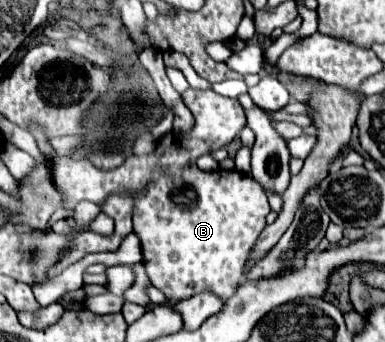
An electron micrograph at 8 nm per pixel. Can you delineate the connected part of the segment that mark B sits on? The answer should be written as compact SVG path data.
M189 88L181 96L183 96L187 108L195 116L195 128L191 132L187 132L185 136L169 134L169 136L165 136L165 140L161 140L157 144L153 154L149 154L149 156L129 155L123 166L119 166L111 172L97 170L89 160L83 160L83 158L57 156L55 166L53 166L55 182L65 192L65 200L63 200L65 208L75 208L77 202L81 202L81 200L89 200L89 202L95 202L101 206L109 194L125 192L125 190L137 194L141 190L141 186L149 184L147 192L137 198L137 206L135 206L135 214L133 214L133 230L141 240L143 266L145 266L153 286L159 288L171 302L187 300L201 292L213 292L213 294L221 296L221 300L227 300L229 296L233 296L235 288L243 282L243 266L249 258L249 252L251 252L257 236L265 228L265 216L271 212L271 208L269 208L269 202L267 202L267 196L265 196L261 184L257 184L249 174L207 174L195 166L195 158L199 158L201 154L207 154L211 150L223 148L239 134L239 130L247 124L243 106L237 100L219 96L213 90Z

